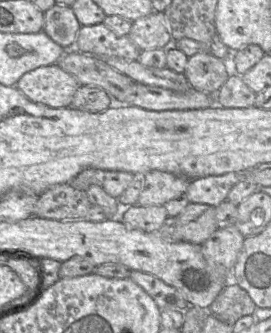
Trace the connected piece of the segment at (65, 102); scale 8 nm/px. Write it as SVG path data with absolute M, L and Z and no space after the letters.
M57 64L38 67L21 76L16 87L31 101L53 108L69 107L81 85Z

